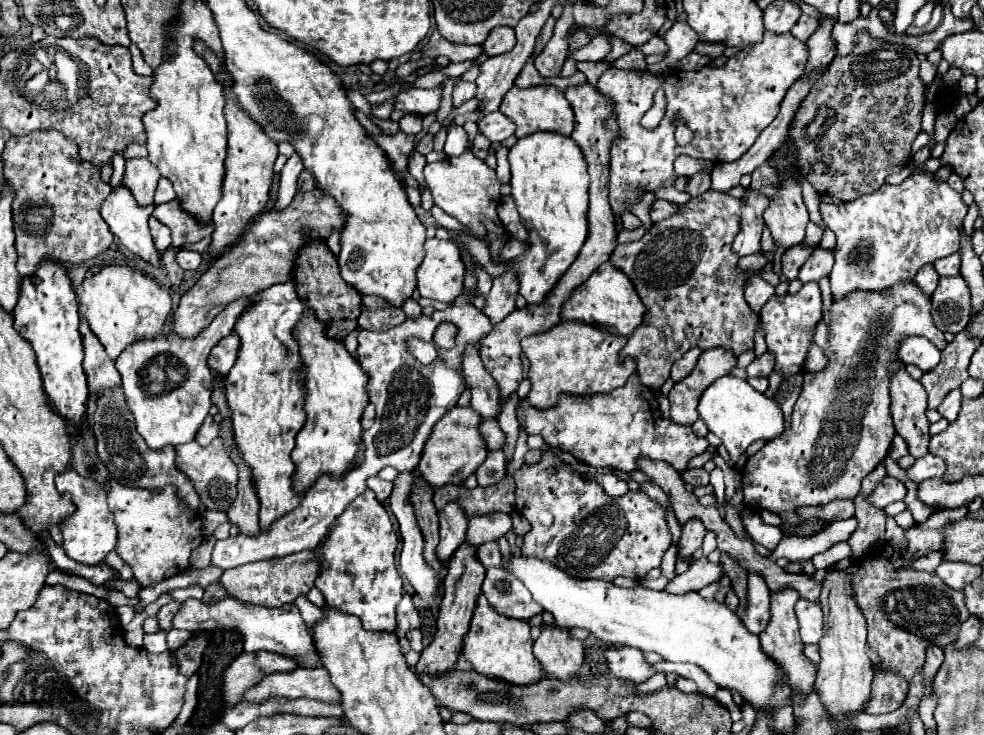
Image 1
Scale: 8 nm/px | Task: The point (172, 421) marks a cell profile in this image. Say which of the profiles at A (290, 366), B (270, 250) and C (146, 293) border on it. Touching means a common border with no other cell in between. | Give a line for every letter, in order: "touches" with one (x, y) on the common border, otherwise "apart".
A: touches (243, 313)
B: touches (211, 321)
C: touches (135, 342)

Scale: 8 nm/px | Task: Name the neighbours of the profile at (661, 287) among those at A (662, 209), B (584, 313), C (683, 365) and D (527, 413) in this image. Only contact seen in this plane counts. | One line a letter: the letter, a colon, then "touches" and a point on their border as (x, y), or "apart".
A: touches (668, 216)
B: touches (636, 293)
C: touches (682, 356)
D: touches (643, 383)

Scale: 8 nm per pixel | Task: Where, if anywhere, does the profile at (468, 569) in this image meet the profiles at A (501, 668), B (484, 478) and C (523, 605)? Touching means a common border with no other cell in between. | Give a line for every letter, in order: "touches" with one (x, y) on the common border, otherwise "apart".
A: touches (469, 622)
B: apart
C: touches (482, 582)

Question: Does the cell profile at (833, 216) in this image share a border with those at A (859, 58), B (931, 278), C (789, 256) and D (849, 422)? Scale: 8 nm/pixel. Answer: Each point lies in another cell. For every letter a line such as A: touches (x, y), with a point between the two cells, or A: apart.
A: touches (863, 195)
B: touches (920, 268)
C: apart
D: touches (874, 291)

